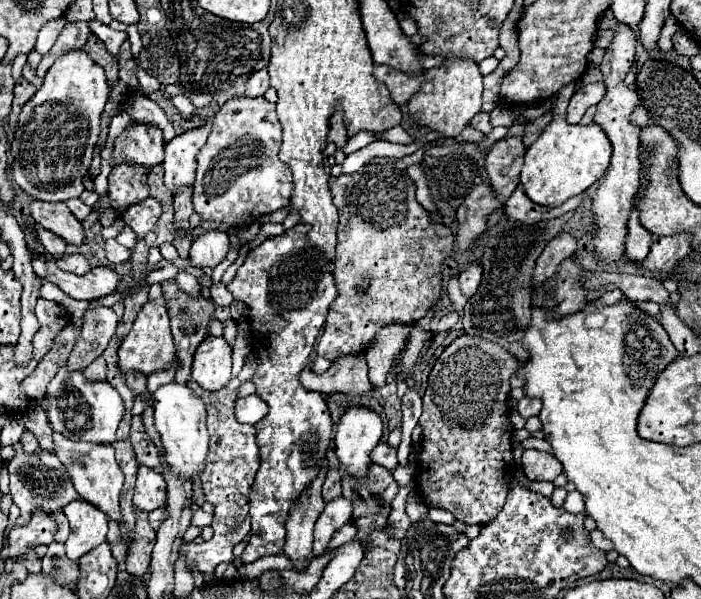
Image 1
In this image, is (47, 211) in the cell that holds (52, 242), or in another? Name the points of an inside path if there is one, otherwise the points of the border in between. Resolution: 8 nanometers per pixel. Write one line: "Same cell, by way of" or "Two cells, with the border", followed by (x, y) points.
Two cells, with the border (36, 226), (54, 232), (68, 243)

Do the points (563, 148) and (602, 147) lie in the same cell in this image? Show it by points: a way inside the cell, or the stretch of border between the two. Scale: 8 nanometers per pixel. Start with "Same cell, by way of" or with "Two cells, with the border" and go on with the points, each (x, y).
Same cell, by way of (574, 141)

